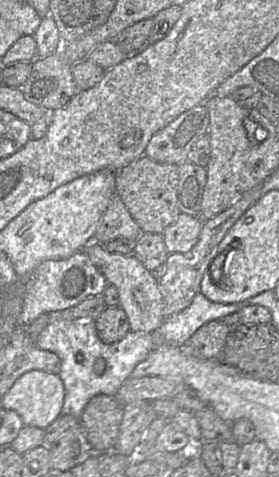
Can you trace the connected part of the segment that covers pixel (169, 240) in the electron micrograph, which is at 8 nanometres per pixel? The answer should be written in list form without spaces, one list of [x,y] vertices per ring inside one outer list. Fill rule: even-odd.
[[[179,213],[175,221],[163,233],[163,242],[169,253],[185,253],[197,242],[204,219]]]

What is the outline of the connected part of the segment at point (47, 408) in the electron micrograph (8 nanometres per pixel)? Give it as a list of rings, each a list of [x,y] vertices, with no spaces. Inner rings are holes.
[[[31,370],[15,381],[10,390],[1,398],[1,406],[15,411],[25,426],[45,429],[61,415],[64,397],[64,384],[58,374]]]

